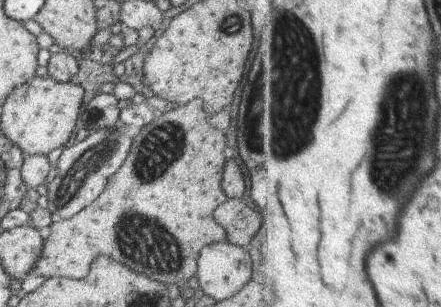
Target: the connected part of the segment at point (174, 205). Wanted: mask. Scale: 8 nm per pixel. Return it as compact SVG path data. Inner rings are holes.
M193 99L185 105L175 106L171 111L159 115L149 125L133 137L129 152L123 164L107 181L101 194L81 211L69 219L53 221L49 227L49 235L42 240L39 259L35 261L30 275L39 277L75 277L81 279L89 271L89 263L97 255L107 255L135 271L147 269L147 277L161 283L181 285L191 275L194 276L195 257L203 247L229 239L229 232L219 226L213 219L213 209L225 201L225 193L219 187L223 173L223 147L225 137L221 131L211 127L205 119L201 99ZM175 125L181 133L181 143L175 147ZM125 217L143 217L143 221L125 221Z

